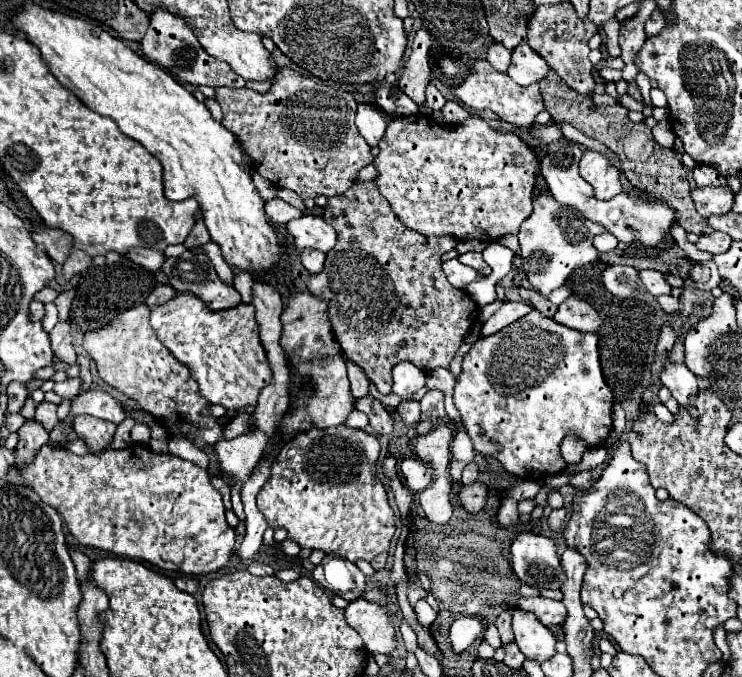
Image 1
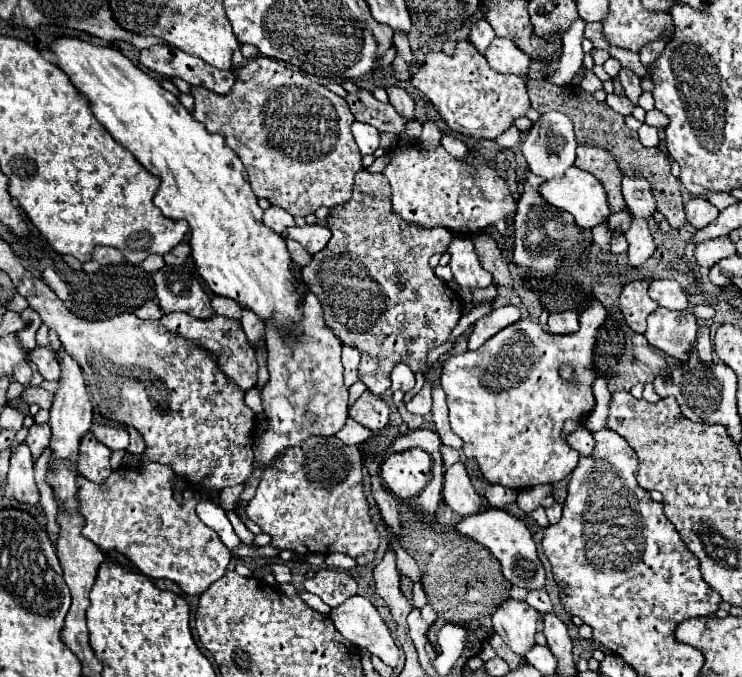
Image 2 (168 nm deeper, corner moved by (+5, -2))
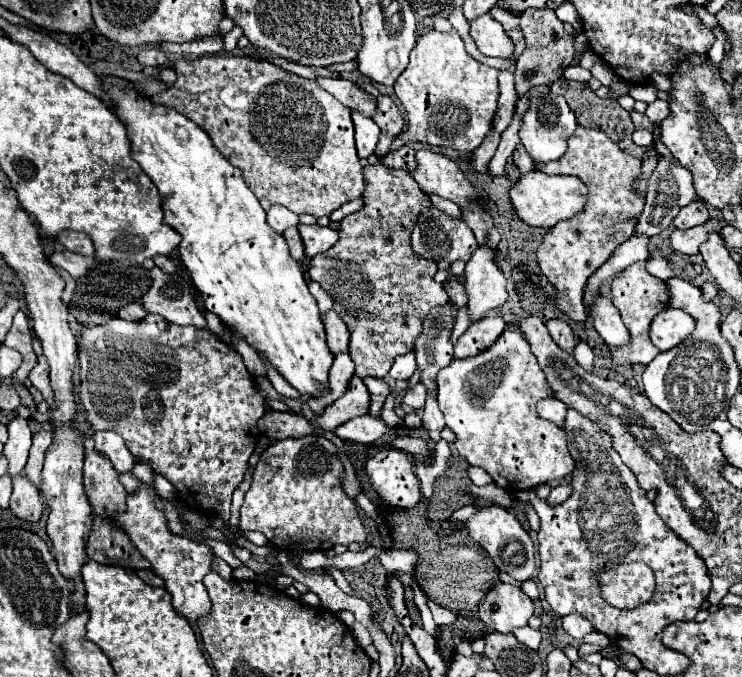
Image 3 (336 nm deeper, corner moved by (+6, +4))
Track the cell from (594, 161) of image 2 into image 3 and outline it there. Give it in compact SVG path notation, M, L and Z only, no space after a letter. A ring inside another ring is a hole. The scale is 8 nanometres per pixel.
M578 124L568 140L566 154L546 164L534 162L534 170L554 176L576 176L588 188L584 210L552 226L536 250L536 260L542 274L556 288L556 310L566 314L572 322L584 324L588 320L588 308L582 302L582 294L588 278L612 256L622 242L634 234L638 216L642 214L646 198L640 196L634 186L634 182L642 176L642 160L622 152L618 144L614 144L604 132Z

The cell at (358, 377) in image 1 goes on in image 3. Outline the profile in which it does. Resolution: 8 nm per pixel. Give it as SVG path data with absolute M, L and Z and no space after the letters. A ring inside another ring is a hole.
M328 310L328 312L322 316L322 322L324 322L326 336L328 336L328 346L332 348L332 352L338 354L338 352L348 350L350 334L348 334L348 328L346 328L344 320L340 318L340 314L334 312L334 310Z

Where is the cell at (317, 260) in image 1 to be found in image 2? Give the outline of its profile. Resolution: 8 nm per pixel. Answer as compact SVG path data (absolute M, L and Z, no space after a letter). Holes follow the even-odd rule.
M287 240L287 248L289 248L289 254L291 254L291 258L293 258L293 262L295 264L299 264L301 268L303 266L307 266L309 262L311 262L311 254L299 244L299 242L295 242L295 240Z

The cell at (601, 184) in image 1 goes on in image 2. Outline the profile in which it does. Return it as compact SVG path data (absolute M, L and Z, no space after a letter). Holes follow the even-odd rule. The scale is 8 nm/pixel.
M571 166L567 170L567 174L559 180L551 180L551 182L543 182L541 184L541 190L539 190L545 200L559 208L559 210L567 210L575 216L575 222L583 228L583 230L589 230L589 228L595 228L597 224L605 222L611 214L611 206L607 202L607 192L603 190L603 184L599 178L595 178L593 174L585 172L585 170L579 170L577 166Z

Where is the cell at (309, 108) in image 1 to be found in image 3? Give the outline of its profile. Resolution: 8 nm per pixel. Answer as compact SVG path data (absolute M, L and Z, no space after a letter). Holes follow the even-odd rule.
M214 54L214 56L202 56L202 58L196 58L196 60L186 60L186 58L180 58L180 60L174 60L172 62L172 70L176 72L176 82L160 92L160 94L154 94L150 96L150 102L152 104L162 104L162 106L168 106L168 108L174 108L176 112L184 114L186 118L190 118L194 124L198 124L212 140L212 144L218 148L218 152L222 152L222 156L236 168L242 170L242 178L244 182L248 184L248 188L254 192L254 196L260 200L260 198L266 198L270 200L272 204L280 204L280 206L286 206L288 210L296 212L296 214L312 214L316 218L320 216L330 216L336 208L340 208L344 202L348 200L354 200L354 198L360 198L362 192L364 192L364 174L362 174L362 164L358 160L358 154L354 152L354 124L352 124L352 118L350 118L350 108L346 108L342 102L338 102L330 92L326 92L324 88L320 88L314 80L308 80L308 78L302 78L302 76L296 76L296 74L290 74L290 72L284 72L282 68L270 64L270 62L256 62L252 58L246 58L246 56L224 56L224 54Z

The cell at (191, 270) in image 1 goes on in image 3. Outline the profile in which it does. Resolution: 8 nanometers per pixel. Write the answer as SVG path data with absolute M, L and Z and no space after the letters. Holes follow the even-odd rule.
M152 268L150 278L152 286L140 300L146 312L160 314L166 322L172 324L206 328L206 320L194 302L186 270L178 270L174 276L166 276L160 268Z

